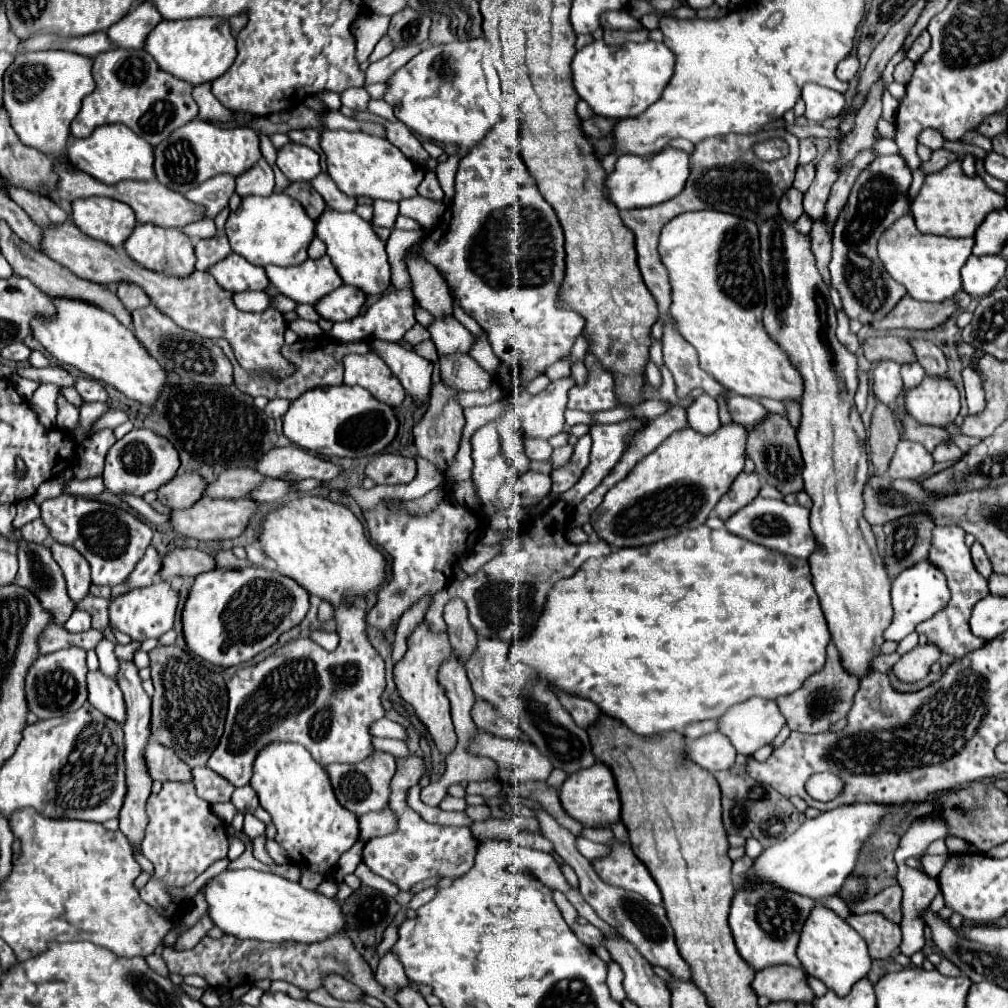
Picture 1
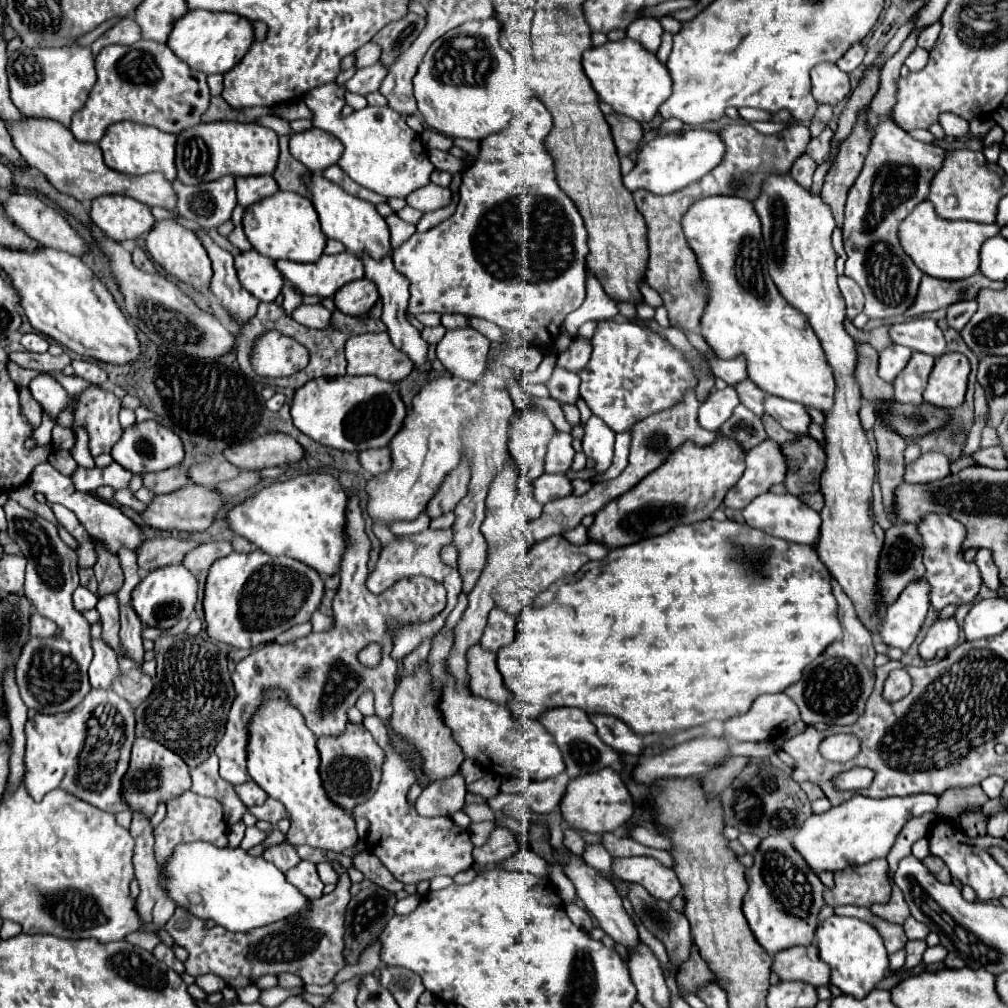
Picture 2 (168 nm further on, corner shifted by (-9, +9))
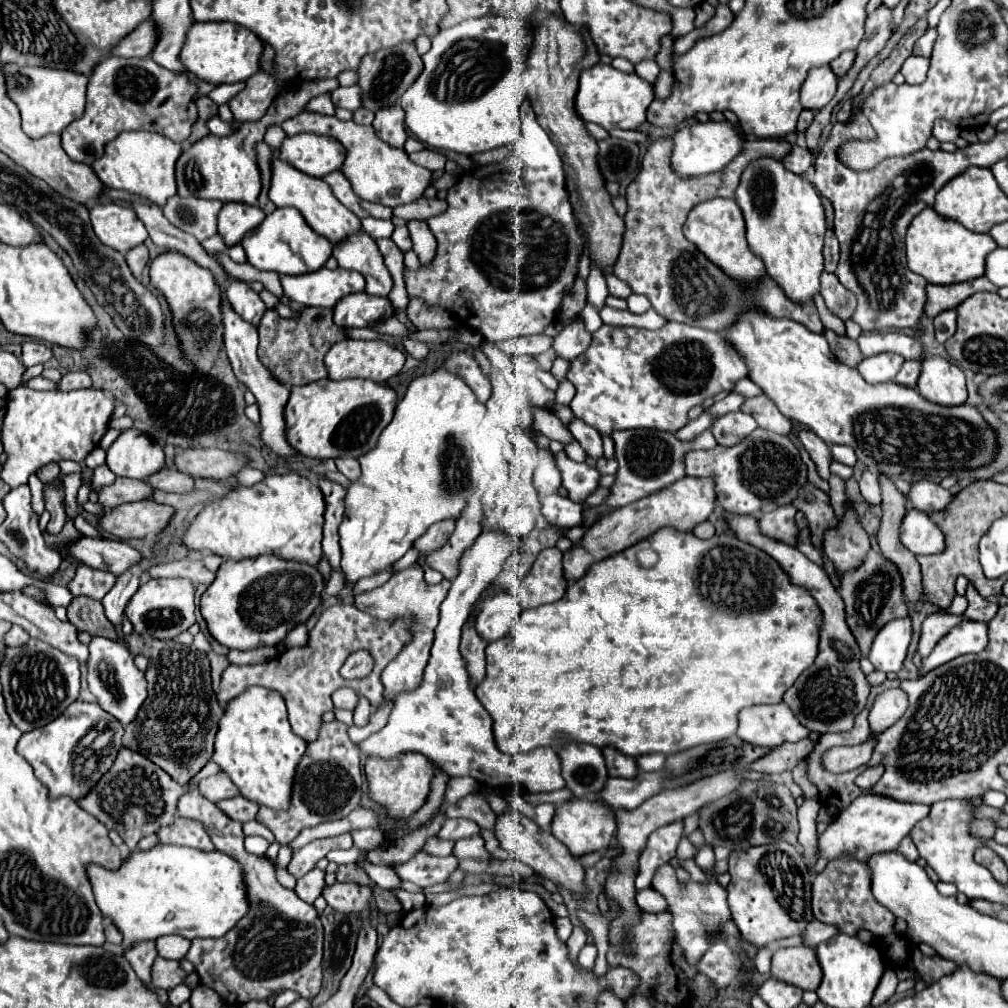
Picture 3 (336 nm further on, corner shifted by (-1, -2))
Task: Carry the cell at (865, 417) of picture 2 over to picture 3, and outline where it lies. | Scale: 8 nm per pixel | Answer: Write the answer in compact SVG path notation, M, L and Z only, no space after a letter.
M835 444L831 447L831 453L835 461L853 467L857 462L857 457L853 448L847 445Z

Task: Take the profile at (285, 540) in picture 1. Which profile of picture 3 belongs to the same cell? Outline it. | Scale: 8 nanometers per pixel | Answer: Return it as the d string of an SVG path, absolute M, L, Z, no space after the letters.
M295 472L271 474L253 486L235 486L225 498L205 504L181 542L191 550L209 550L225 560L275 554L317 566L323 556L323 510L323 494L307 478Z

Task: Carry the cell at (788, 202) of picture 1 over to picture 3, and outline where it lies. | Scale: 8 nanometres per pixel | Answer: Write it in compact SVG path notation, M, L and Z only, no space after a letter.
M793 146L791 154L787 154L783 158L783 164L787 166L787 170L795 172L795 174L803 174L813 162L813 156L809 152L809 148L801 148L801 146Z

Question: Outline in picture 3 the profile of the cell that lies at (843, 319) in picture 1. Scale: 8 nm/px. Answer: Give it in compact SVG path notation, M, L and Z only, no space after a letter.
M821 272L821 296L825 298L831 312L841 316L841 320L849 320L855 312L855 294L841 286L841 282L831 272Z

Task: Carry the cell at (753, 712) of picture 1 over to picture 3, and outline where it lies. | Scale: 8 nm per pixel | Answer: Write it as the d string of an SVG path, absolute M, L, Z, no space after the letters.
M759 704L739 712L737 736L755 746L779 746L783 742L799 742L809 730L791 714L787 704Z

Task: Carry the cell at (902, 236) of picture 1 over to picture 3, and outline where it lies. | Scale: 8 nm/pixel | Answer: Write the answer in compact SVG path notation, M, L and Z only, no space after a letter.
M925 208L915 216L907 230L907 266L931 284L955 284L985 274L985 258L997 248L989 234L975 234L963 224L943 218L933 208Z

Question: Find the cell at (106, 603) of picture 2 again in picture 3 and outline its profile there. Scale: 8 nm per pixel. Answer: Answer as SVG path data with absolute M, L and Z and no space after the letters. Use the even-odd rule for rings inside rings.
M95 636L89 642L89 660L87 660L87 684L91 694L97 698L97 704L111 714L113 718L117 718L121 722L121 726L127 726L129 722L135 720L141 704L147 698L147 682L141 670L137 670L137 666L133 664L133 656L127 652L127 648L115 640L109 638L101 638ZM99 668L113 668L113 678L115 678L115 686L105 686L101 680L101 672Z

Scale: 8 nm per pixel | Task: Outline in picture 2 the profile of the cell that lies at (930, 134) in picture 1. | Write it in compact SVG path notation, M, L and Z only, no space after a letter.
M943 113L939 115L939 125L943 127L945 135L951 135L951 137L959 137L959 135L965 135L967 133L967 127L969 123L953 113Z

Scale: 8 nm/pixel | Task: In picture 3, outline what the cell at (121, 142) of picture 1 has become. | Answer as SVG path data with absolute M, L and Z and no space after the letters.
M123 132L111 140L105 148L105 154L93 164L95 174L107 188L127 190L141 198L151 200L153 204L163 206L171 196L177 194L175 184L175 162L183 154L183 146L171 142L169 138L155 132Z

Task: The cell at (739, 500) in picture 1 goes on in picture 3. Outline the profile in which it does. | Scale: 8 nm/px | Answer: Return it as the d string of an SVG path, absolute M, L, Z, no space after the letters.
M755 428L751 434L747 434L739 444L725 448L725 446L715 446L711 450L691 450L685 454L685 468L687 468L687 476L709 476L715 480L715 492L717 492L717 502L723 510L733 512L733 514L759 514L761 506L767 502L773 502L777 506L783 504L791 504L799 490L805 486L807 482L807 466L801 460L801 452L799 446L789 438L789 436L781 436L763 428Z

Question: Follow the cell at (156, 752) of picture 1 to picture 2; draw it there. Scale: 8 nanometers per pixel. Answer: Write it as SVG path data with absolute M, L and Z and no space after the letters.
M135 739L131 751L131 767L127 771L127 779L123 779L123 795L127 797L127 803L133 811L143 811L147 817L151 817L159 801L169 801L171 797L177 797L183 791L187 791L189 787L189 767L179 755L175 755L171 749L163 747L155 739Z

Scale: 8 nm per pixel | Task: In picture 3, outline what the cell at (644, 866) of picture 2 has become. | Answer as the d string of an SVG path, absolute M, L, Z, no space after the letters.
M645 888L645 890L637 892L637 904L639 904L641 910L647 910L651 914L657 914L657 912L667 910L665 898L655 888Z

